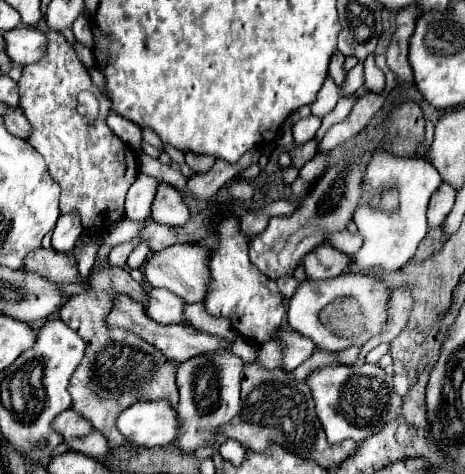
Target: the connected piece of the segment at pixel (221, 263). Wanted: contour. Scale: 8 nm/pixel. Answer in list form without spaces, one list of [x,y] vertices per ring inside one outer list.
[[[229,217],[217,225],[219,245],[211,251],[209,271],[211,281],[205,297],[205,307],[215,317],[227,317],[231,327],[243,339],[265,343],[273,339],[273,333],[279,331],[281,321],[285,319],[283,297],[277,291],[275,281],[265,277],[255,265],[251,265],[247,255],[247,239],[239,233],[239,221]]]

